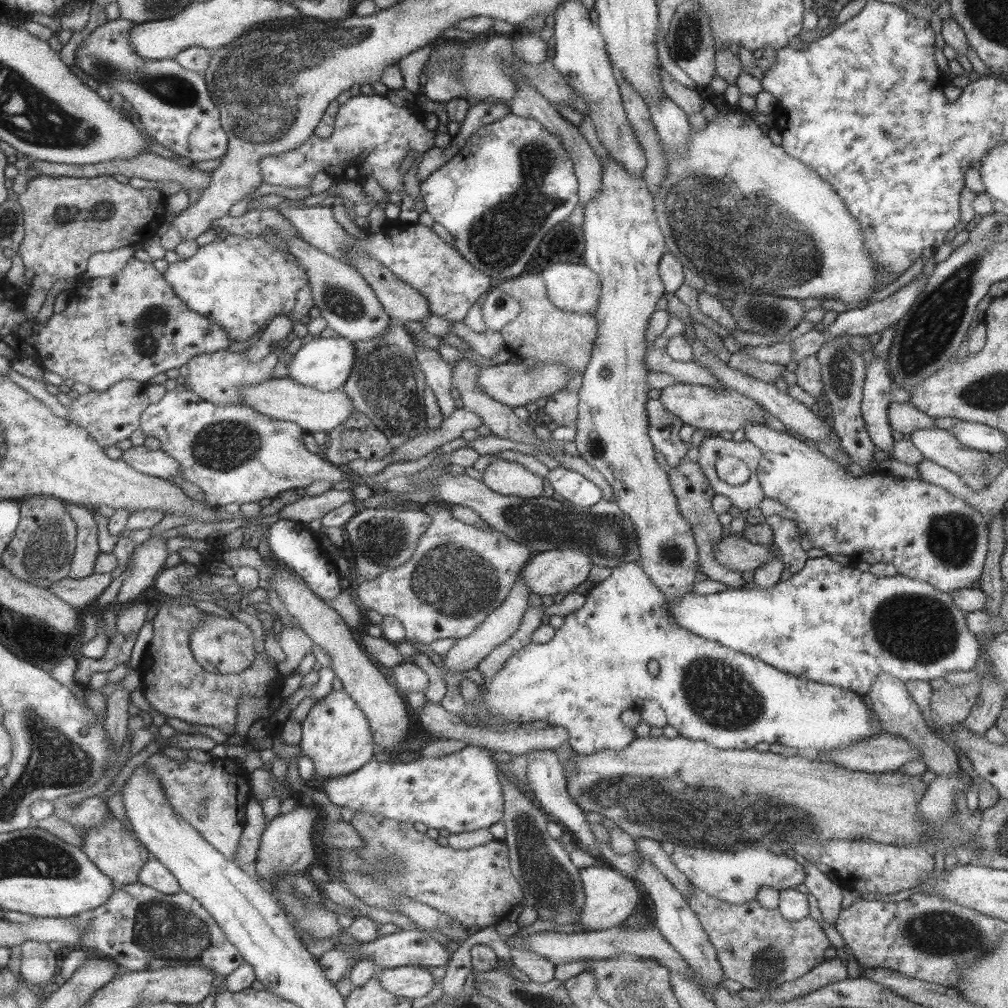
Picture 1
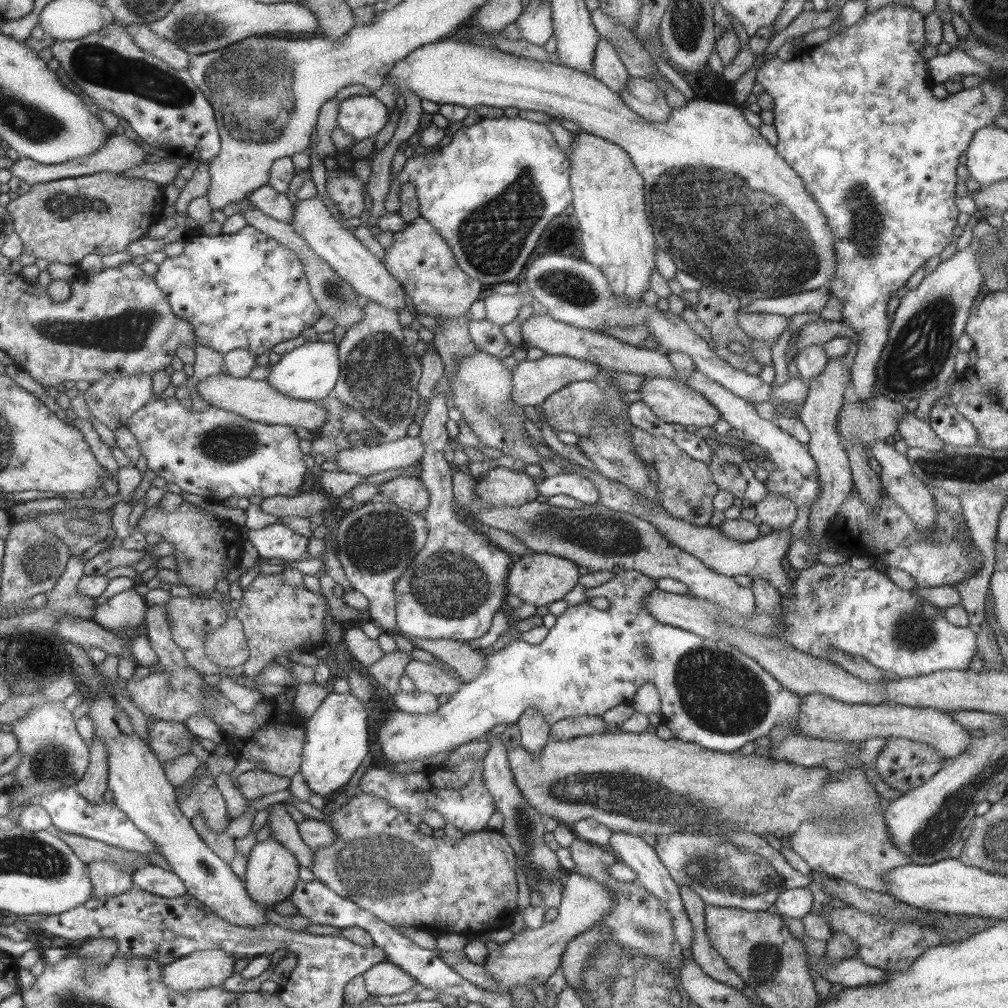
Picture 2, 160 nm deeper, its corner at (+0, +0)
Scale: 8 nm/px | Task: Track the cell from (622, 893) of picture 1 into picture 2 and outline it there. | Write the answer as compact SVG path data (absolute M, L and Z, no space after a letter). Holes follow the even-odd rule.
M569 872L564 878L556 918L543 923L539 928L523 927L513 932L511 938L498 944L496 950L488 950L482 964L483 970L495 982L499 982L500 990L508 991L514 986L526 986L530 991L540 994L547 978L559 970L560 956L569 939L600 921L613 905L612 894L602 884L588 876Z

